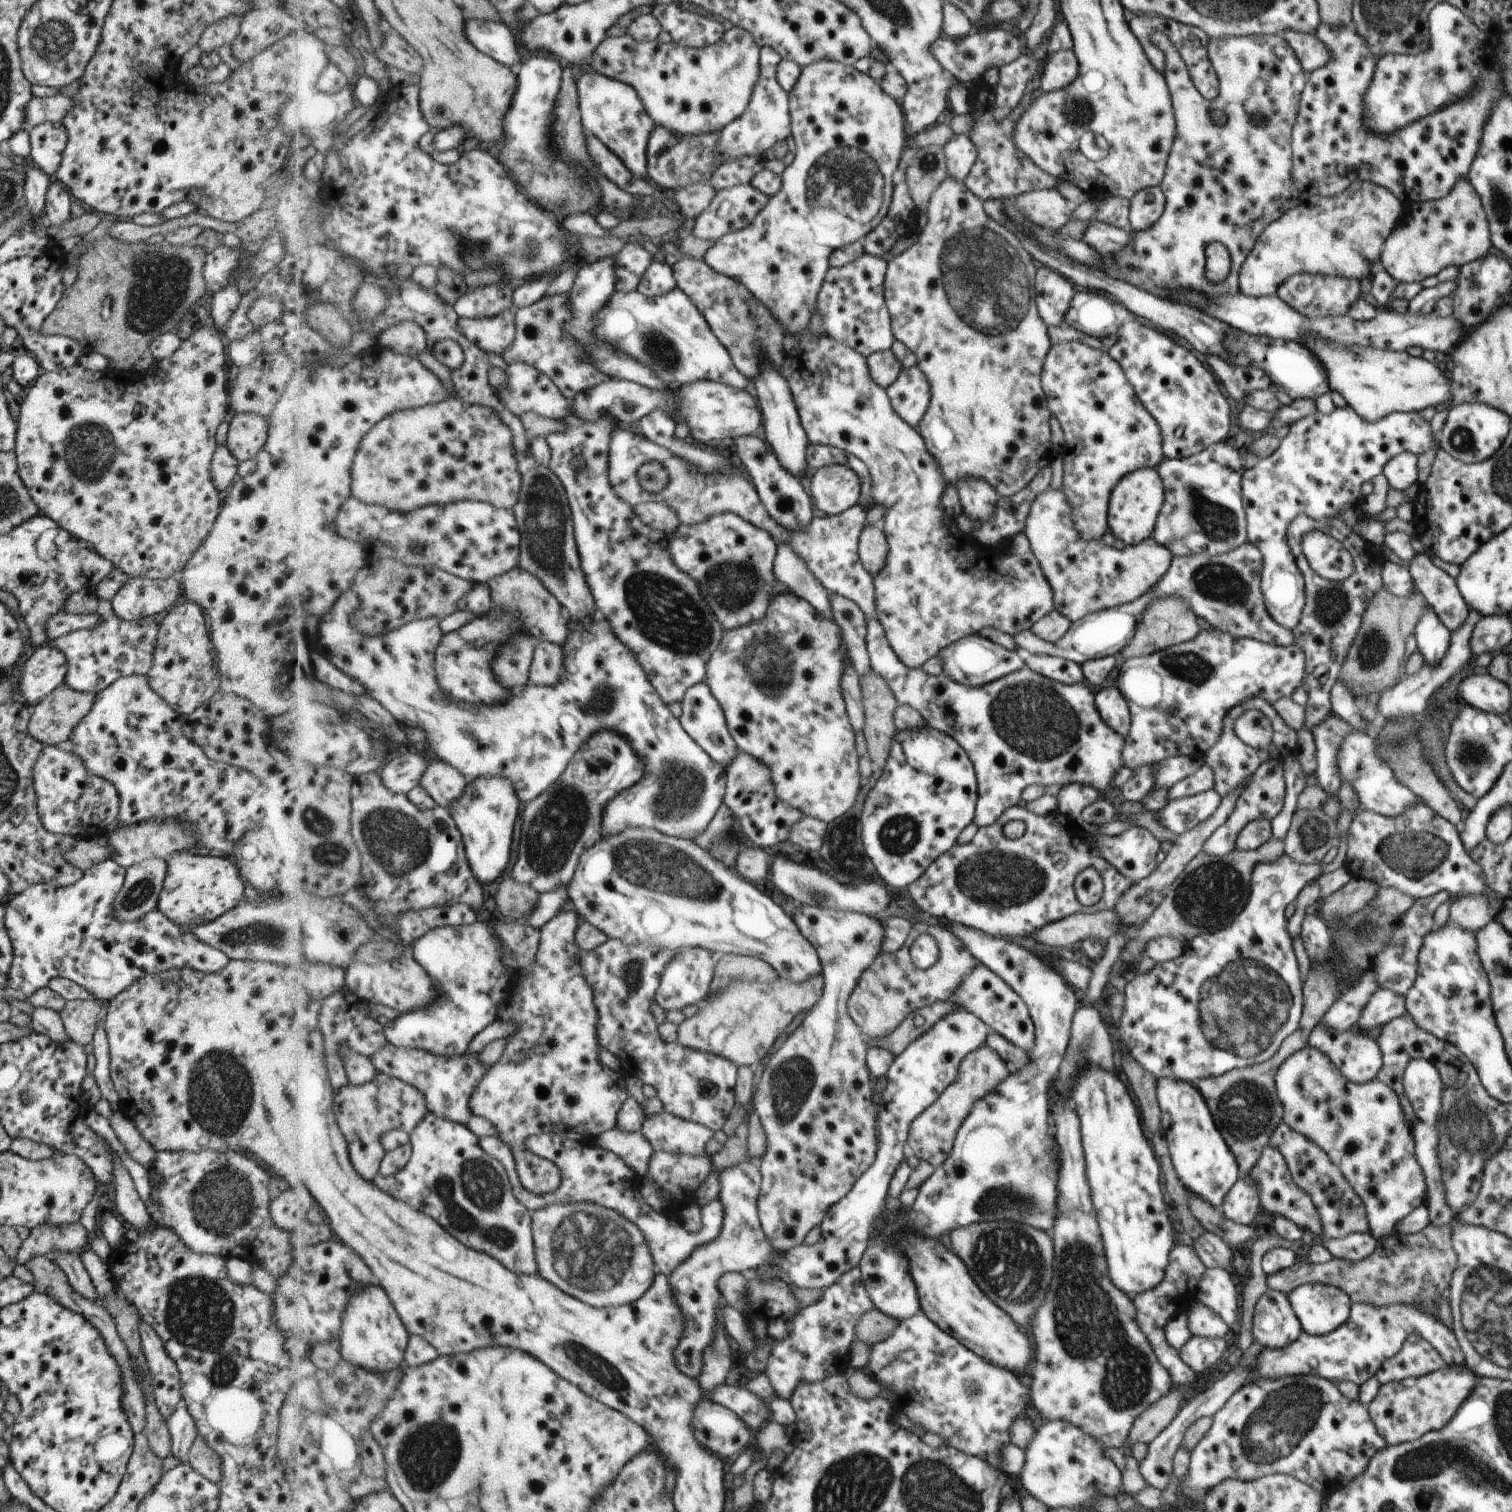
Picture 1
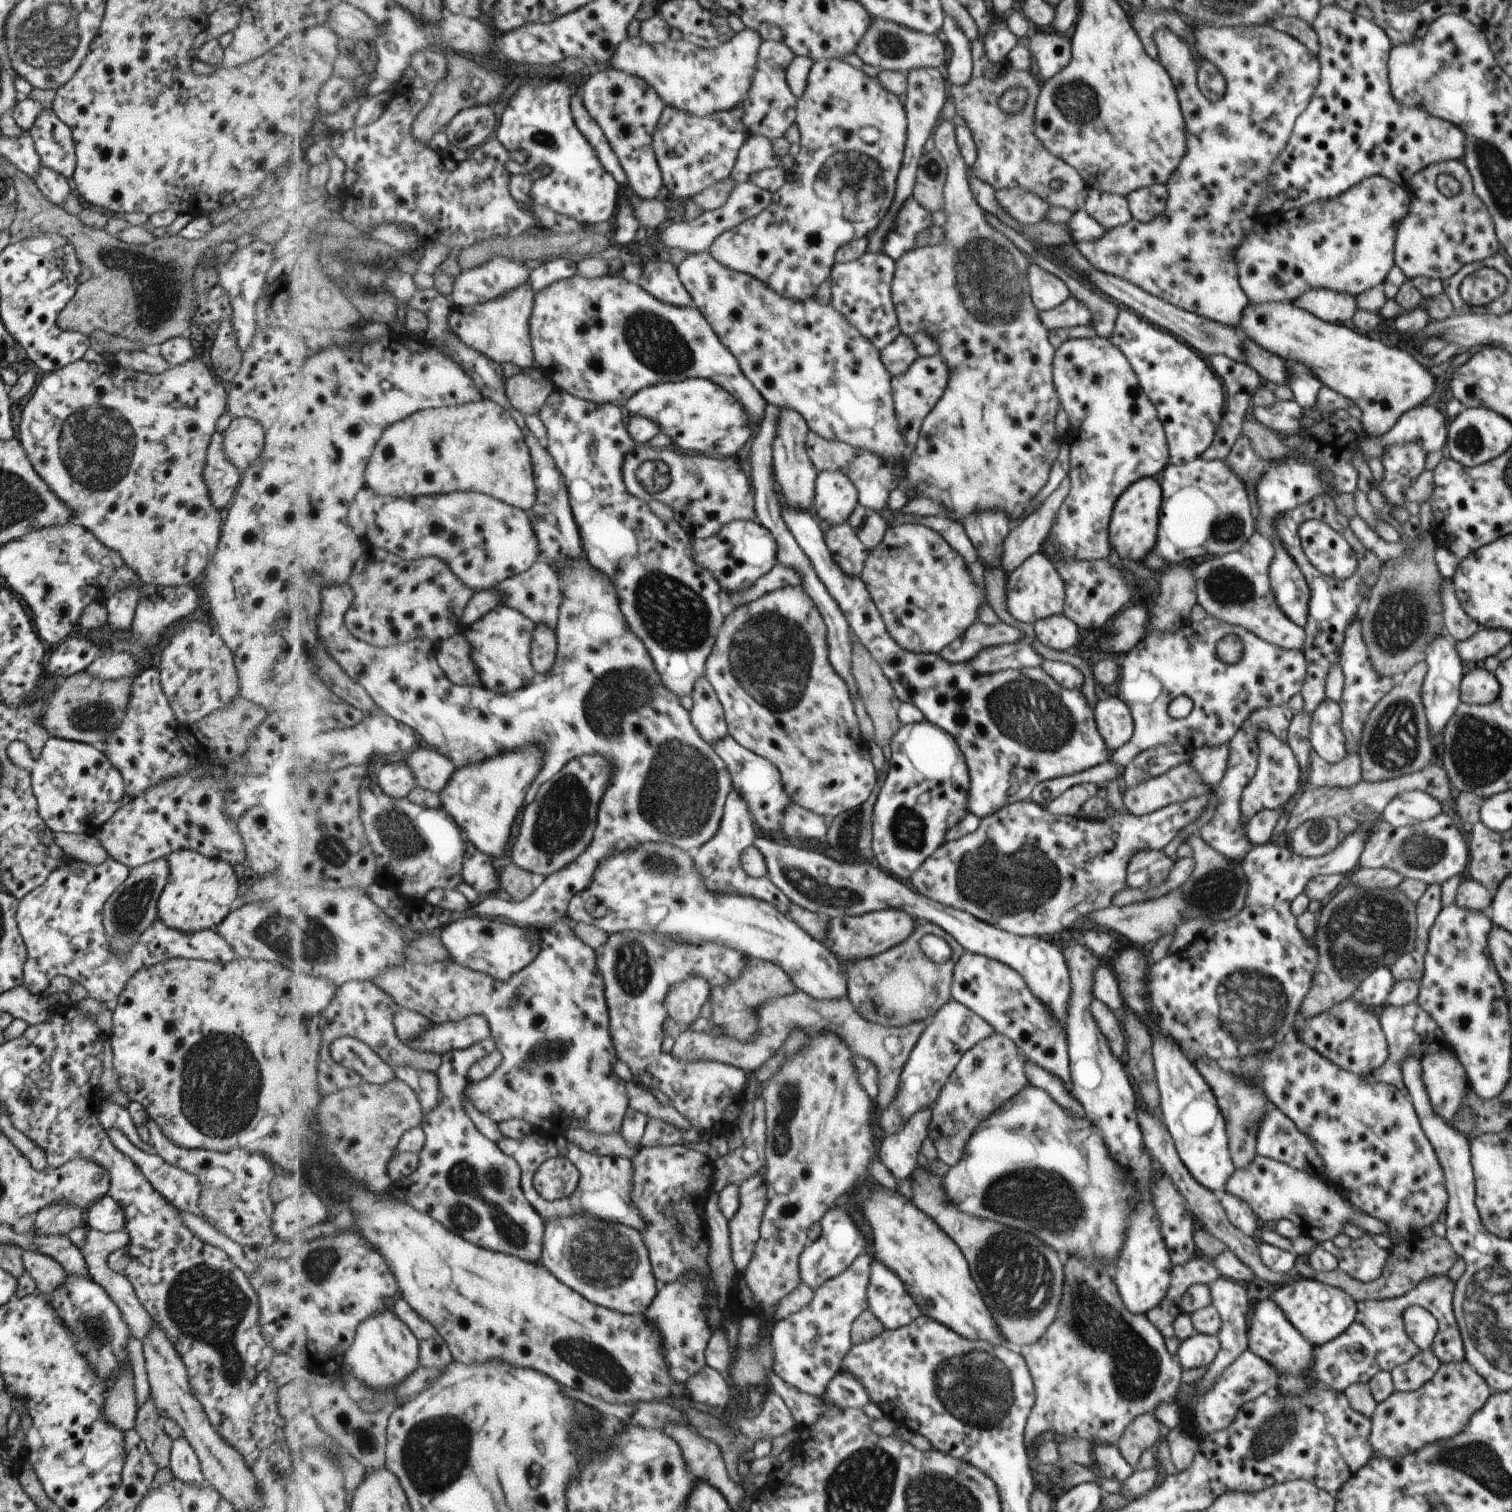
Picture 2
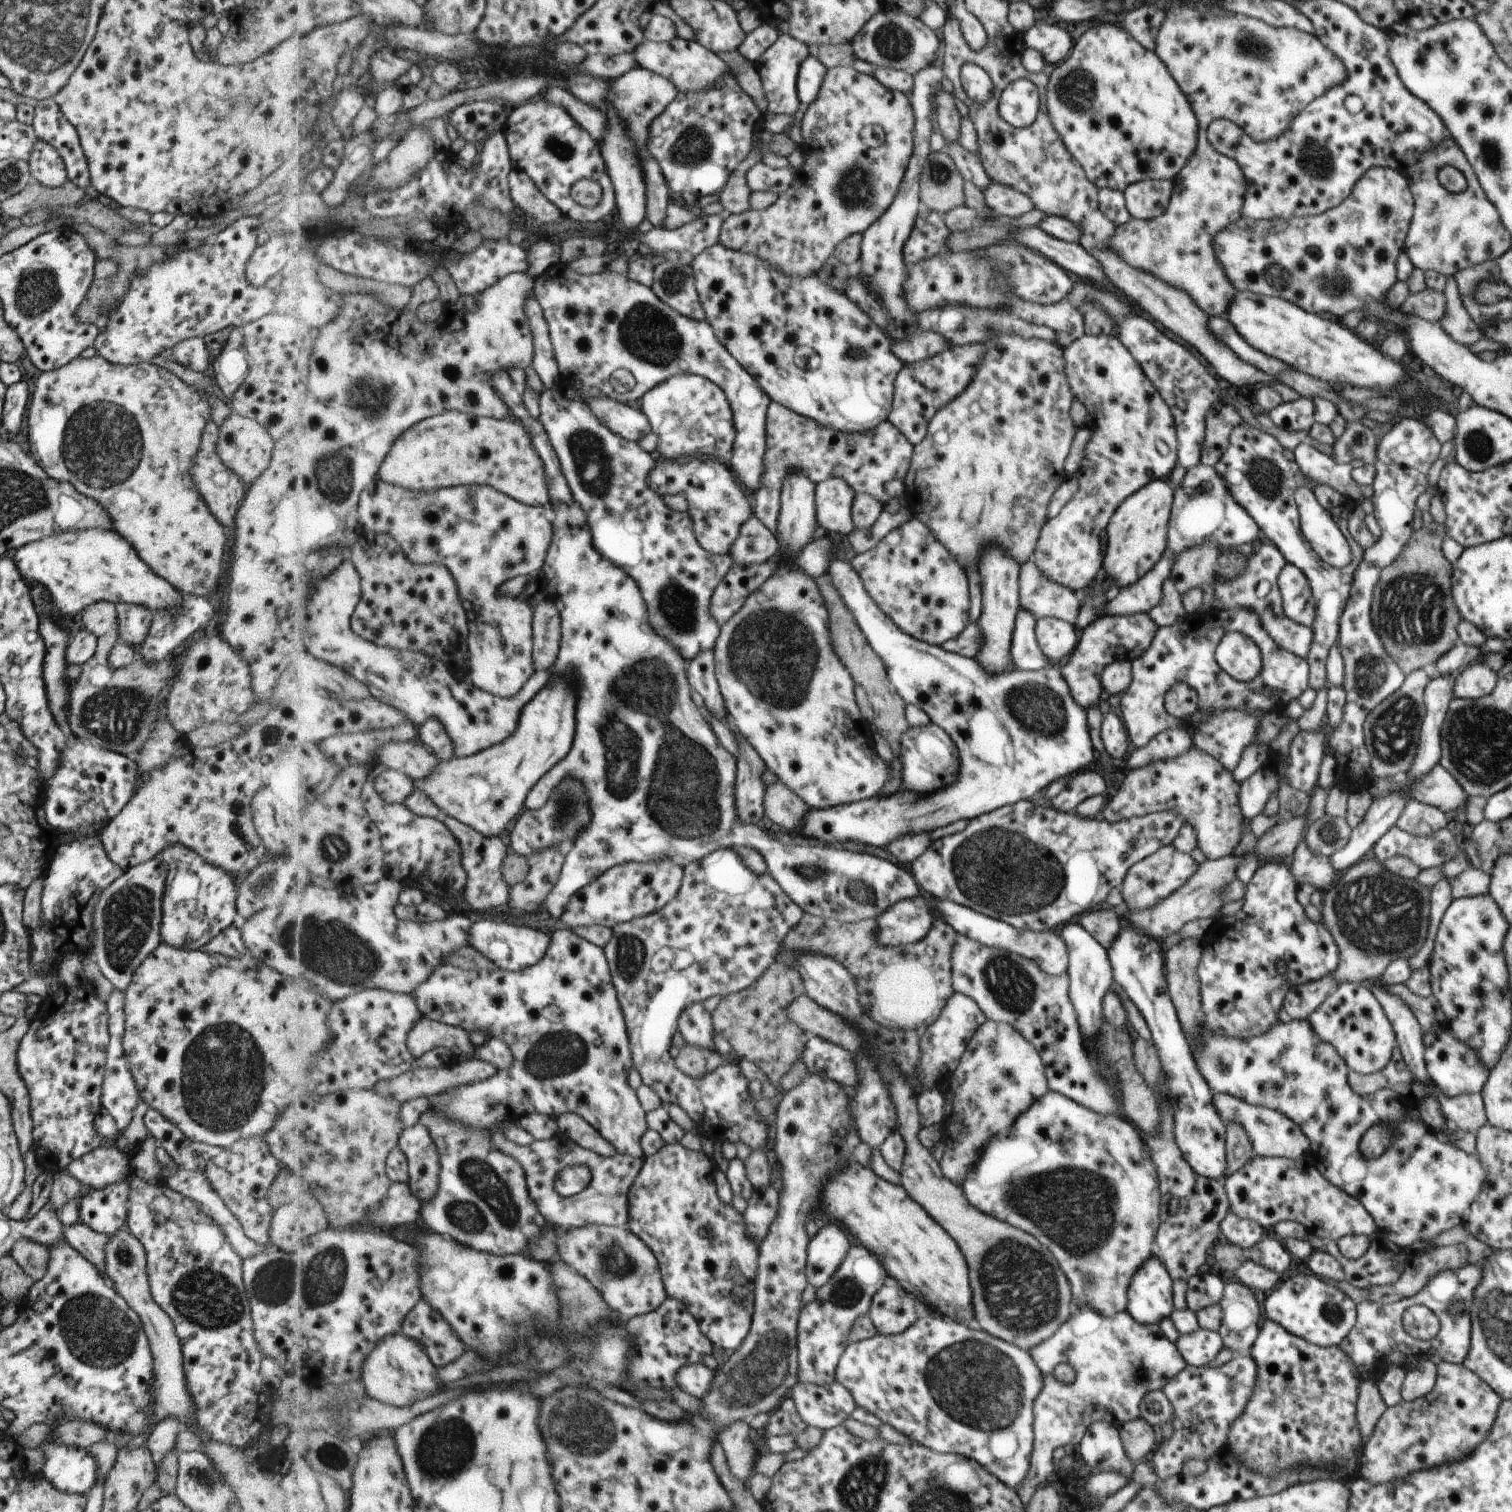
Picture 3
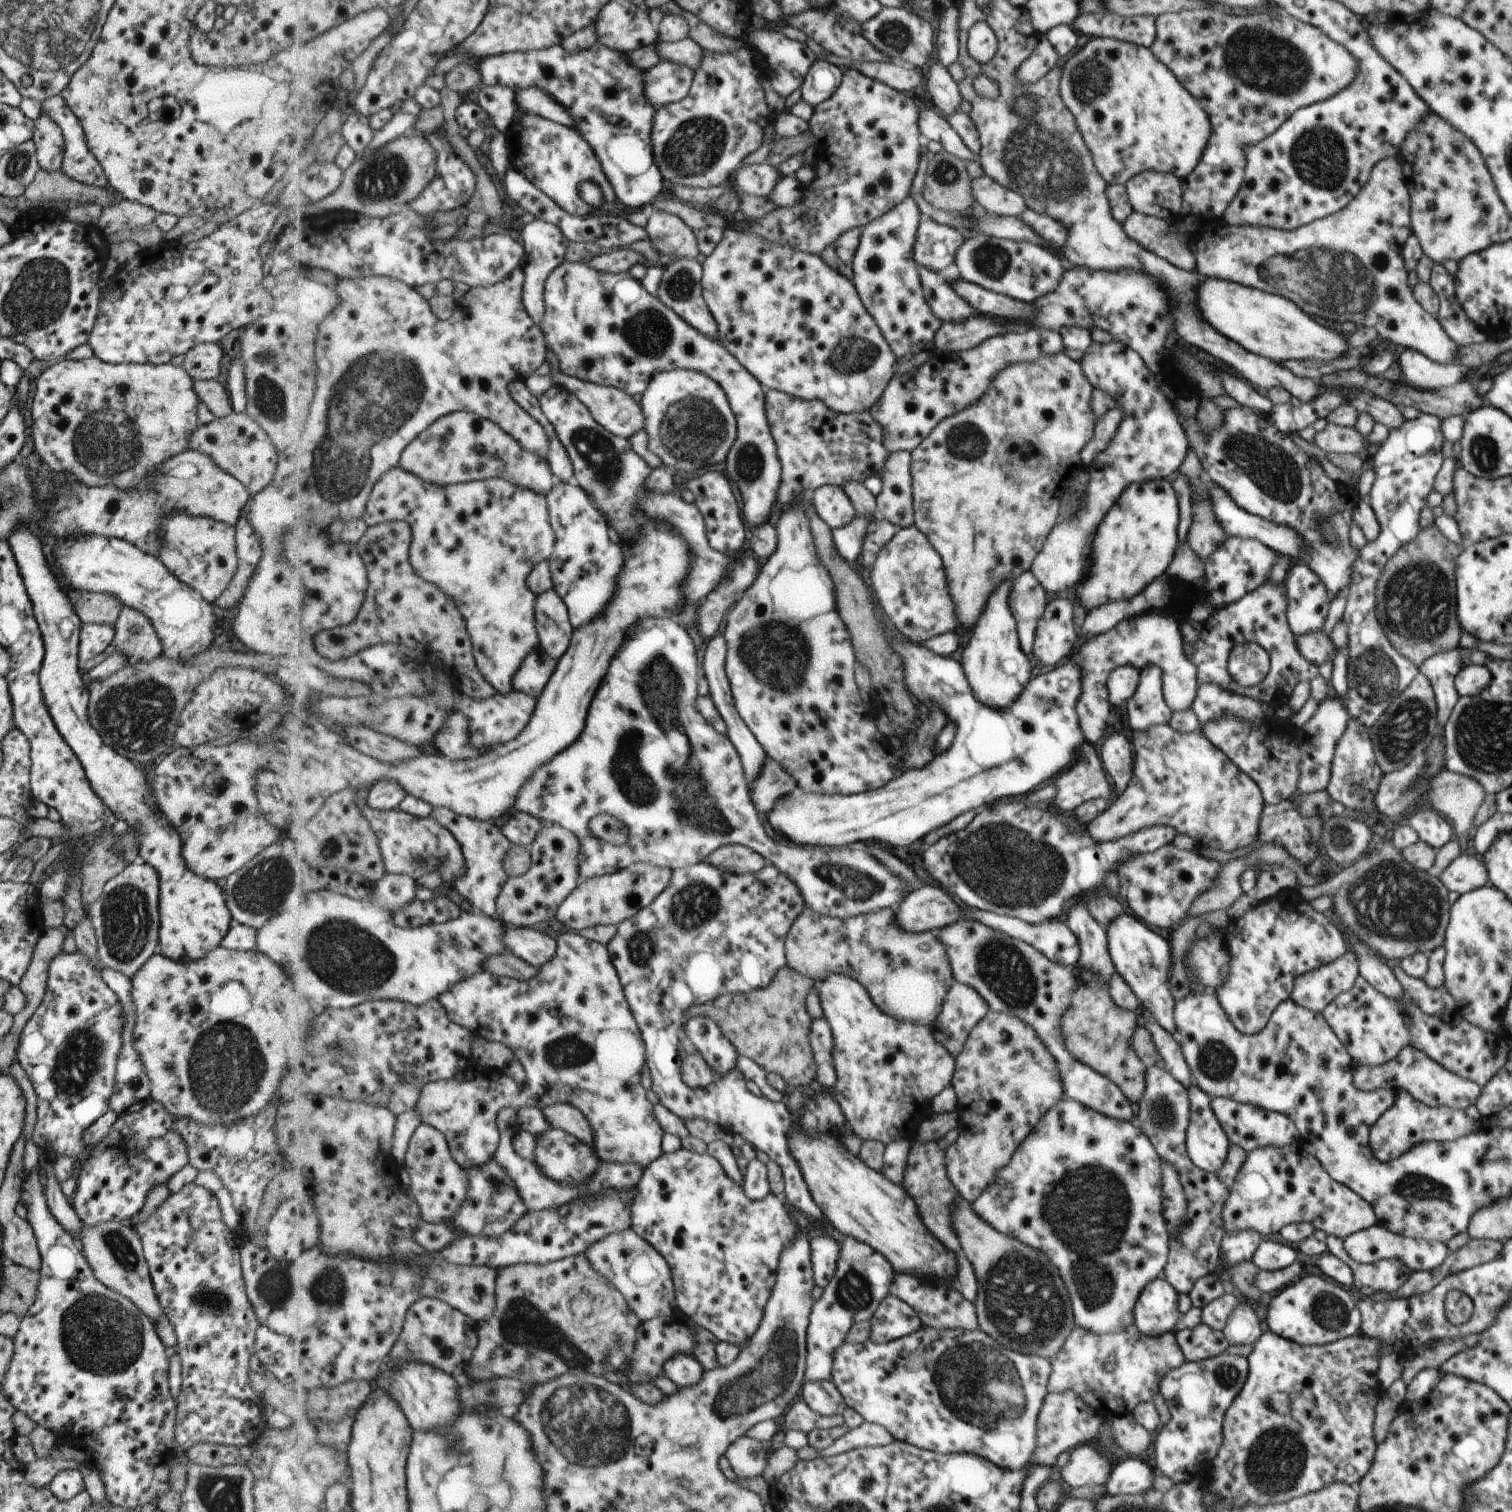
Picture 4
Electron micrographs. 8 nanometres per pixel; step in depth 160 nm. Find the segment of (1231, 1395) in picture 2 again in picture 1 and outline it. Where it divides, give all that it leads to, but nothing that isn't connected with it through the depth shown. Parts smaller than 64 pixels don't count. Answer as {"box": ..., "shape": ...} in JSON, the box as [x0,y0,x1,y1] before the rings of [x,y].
{"box":[1244,1303,1463,1386],"shape":[[[1352,1303],[1349,1319],[1335,1331],[1327,1335],[1307,1335],[1301,1332],[1298,1339],[1287,1347],[1259,1351],[1254,1356],[1250,1375],[1244,1384],[1260,1379],[1315,1375],[1333,1384],[1349,1381],[1359,1386],[1375,1376],[1385,1361],[1400,1352],[1409,1334],[1423,1337],[1437,1351],[1445,1365],[1463,1364],[1463,1350],[1452,1330],[1425,1309],[1405,1303],[1382,1307]]]}

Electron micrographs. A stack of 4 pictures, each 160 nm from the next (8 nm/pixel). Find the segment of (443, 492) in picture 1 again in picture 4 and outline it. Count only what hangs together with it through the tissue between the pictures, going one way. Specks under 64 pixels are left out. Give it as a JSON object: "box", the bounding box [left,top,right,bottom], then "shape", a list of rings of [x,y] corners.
{"box":[400,412,556,496],"shape":[[[454,412],[434,422],[404,452],[400,466],[433,484],[504,478],[547,496],[556,482],[547,460],[528,452],[501,425],[474,412]]]}

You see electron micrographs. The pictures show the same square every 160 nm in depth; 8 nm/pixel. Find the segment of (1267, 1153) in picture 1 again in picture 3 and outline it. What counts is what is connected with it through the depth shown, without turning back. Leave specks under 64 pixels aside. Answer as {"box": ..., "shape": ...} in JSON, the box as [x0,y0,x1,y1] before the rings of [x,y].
{"box":[1224,1155,1377,1245],"shape":[[[1253,1155],[1243,1166],[1225,1178],[1224,1191],[1228,1198],[1228,1212],[1236,1217],[1256,1221],[1258,1225],[1269,1230],[1281,1221],[1295,1221],[1301,1223],[1307,1233],[1321,1238],[1324,1245],[1327,1241],[1336,1241],[1345,1235],[1374,1237],[1377,1230],[1373,1216],[1367,1212],[1364,1205],[1356,1197],[1343,1192],[1343,1189],[1331,1185],[1316,1167],[1303,1161],[1302,1155],[1293,1159]]]}

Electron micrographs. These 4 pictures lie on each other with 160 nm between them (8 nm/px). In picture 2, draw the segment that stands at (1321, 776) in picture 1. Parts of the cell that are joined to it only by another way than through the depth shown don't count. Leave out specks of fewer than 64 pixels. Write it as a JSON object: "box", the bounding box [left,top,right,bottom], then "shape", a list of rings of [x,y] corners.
{"box":[1309,696,1347,764],"shape":[[[1326,696],[1312,712],[1309,727],[1312,750],[1331,764],[1335,764],[1347,754],[1340,718],[1338,703]]]}

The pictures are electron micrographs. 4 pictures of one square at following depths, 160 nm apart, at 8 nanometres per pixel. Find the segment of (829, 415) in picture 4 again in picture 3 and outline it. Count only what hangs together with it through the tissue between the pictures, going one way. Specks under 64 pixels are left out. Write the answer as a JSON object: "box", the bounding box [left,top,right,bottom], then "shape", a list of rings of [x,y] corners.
{"box":[754,401,916,534],"shape":[[[772,401],[769,405],[766,431],[766,474],[762,487],[754,494],[754,512],[775,534],[782,509],[784,482],[792,473],[803,473],[815,484],[831,477],[841,477],[852,485],[856,493],[872,494],[885,505],[891,499],[885,490],[885,482],[905,480],[916,450],[908,436],[888,418],[879,427],[864,433],[843,432],[832,426],[822,425],[819,421],[803,416],[777,401]]]}

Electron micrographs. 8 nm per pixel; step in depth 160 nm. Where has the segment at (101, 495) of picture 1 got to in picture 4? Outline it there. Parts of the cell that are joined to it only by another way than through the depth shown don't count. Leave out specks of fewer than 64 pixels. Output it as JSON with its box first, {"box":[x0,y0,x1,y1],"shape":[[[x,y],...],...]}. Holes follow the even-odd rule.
{"box":[30,355,238,604],"shape":[[[93,355],[80,360],[59,359],[43,370],[37,380],[35,380],[35,394],[33,394],[33,400],[31,400],[30,426],[33,448],[40,456],[41,461],[44,461],[51,471],[67,471],[85,487],[100,487],[106,484],[114,484],[118,489],[136,487],[136,484],[141,479],[144,479],[145,475],[152,473],[162,460],[187,449],[188,441],[186,438],[199,423],[196,415],[196,406],[199,400],[193,390],[192,381],[192,378],[183,370],[183,367],[171,365],[171,363],[162,365],[149,363],[102,363],[101,360]],[[172,513],[160,520],[158,541],[160,551],[155,557],[177,580],[197,591],[208,603],[213,604],[235,574],[238,558],[232,526],[207,517]]]}

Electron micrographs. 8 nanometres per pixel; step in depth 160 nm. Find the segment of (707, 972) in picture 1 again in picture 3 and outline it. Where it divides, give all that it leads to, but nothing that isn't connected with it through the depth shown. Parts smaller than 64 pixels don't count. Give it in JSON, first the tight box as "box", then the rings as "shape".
{"box":[679,1003,716,1051],"shape":[[[702,1003],[687,1007],[681,1015],[679,1031],[690,1045],[713,1051],[716,1050],[716,1033],[713,1018],[709,1017],[709,1013]]]}

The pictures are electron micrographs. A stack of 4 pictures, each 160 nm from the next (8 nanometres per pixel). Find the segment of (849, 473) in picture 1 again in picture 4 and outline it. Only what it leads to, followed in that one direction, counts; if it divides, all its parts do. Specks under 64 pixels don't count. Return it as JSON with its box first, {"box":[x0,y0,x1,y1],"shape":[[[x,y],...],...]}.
{"box":[813,485,856,529],"shape":[[[825,485],[815,489],[813,502],[821,518],[832,529],[844,527],[856,518],[856,506],[841,485]]]}

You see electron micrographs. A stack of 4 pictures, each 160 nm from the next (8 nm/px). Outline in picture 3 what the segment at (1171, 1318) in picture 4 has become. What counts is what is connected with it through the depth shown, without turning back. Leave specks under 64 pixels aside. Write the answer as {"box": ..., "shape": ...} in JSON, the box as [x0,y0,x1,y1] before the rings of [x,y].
{"box":[1125,1254,1171,1325],"shape":[[[1155,1254],[1151,1256],[1133,1276],[1125,1311],[1142,1325],[1157,1325],[1171,1318],[1171,1279]]]}

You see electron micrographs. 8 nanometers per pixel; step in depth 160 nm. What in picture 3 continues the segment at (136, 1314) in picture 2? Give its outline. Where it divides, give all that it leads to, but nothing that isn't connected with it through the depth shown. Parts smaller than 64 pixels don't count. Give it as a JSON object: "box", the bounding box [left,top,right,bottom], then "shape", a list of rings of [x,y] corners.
{"box":[61,1220,111,1284],"shape":[[[77,1220],[73,1224],[61,1224],[63,1239],[67,1241],[77,1252],[84,1255],[98,1270],[107,1284],[111,1282],[102,1274],[102,1264],[104,1261],[103,1249],[108,1236],[103,1233],[93,1232],[88,1226]]]}

